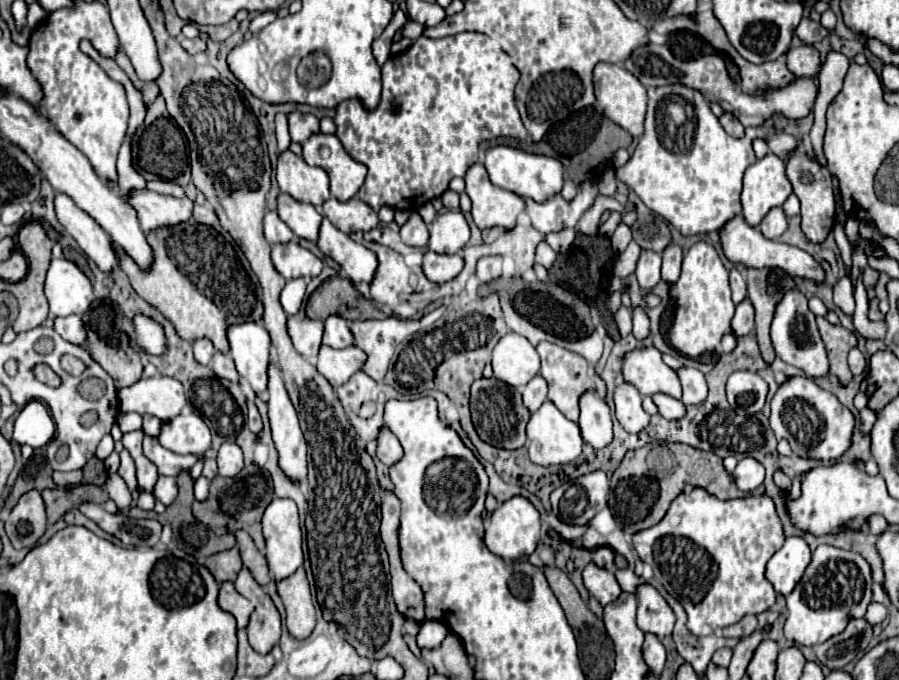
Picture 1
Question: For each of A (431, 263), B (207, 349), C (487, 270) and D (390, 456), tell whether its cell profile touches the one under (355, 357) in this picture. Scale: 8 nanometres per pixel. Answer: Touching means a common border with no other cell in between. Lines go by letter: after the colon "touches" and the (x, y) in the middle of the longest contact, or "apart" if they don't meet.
A: apart
B: apart
C: apart
D: apart

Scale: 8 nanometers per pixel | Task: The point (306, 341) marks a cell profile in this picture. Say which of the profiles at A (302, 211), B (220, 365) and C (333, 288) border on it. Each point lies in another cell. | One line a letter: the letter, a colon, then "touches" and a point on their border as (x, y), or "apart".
A: apart
B: apart
C: touches (315, 318)

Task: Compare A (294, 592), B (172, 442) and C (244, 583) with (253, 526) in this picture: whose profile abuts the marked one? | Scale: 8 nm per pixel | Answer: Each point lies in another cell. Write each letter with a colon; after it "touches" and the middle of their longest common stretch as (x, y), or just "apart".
A: apart
B: apart
C: apart

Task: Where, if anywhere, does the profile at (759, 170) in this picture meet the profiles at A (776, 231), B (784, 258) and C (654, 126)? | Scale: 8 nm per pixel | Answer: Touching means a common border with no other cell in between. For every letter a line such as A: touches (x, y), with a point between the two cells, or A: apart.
A: touches (768, 212)
B: touches (747, 222)
C: touches (742, 185)

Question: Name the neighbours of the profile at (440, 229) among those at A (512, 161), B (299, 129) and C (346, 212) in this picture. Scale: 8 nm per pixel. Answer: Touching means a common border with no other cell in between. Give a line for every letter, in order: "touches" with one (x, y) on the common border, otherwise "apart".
A: apart
B: apart
C: apart

